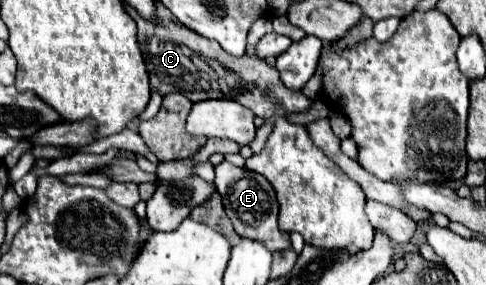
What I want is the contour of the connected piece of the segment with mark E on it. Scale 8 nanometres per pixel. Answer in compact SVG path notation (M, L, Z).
M223 161L215 167L215 187L223 199L223 207L237 231L239 237L243 239L251 239L251 241L259 241L263 243L271 253L275 251L285 251L291 247L289 237L281 237L281 231L277 227L277 199L275 199L275 191L271 187L271 183L259 175L251 175L247 169L237 171L235 165L231 165L229 161Z

